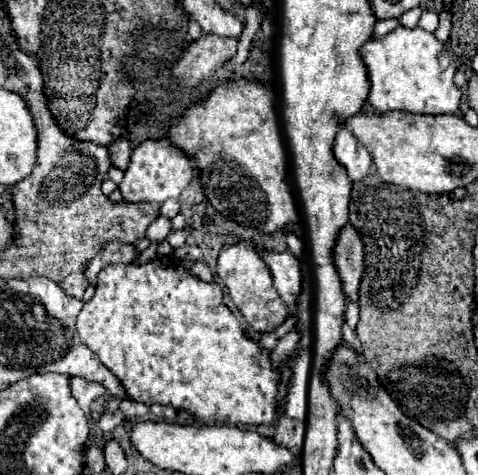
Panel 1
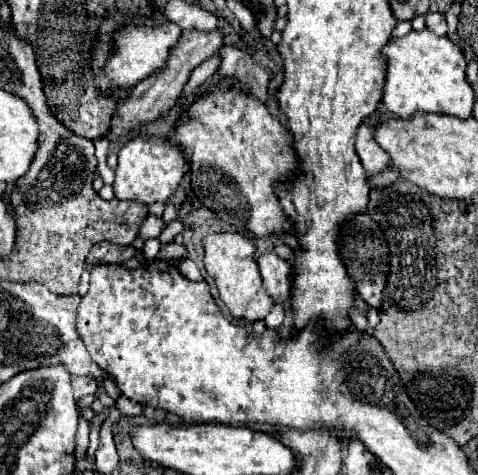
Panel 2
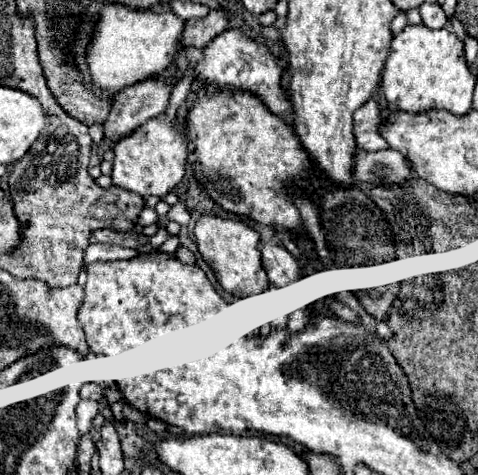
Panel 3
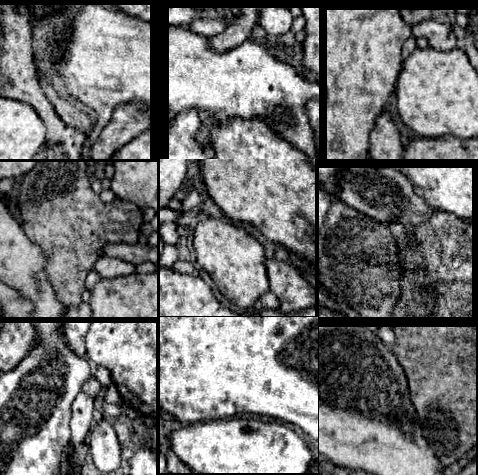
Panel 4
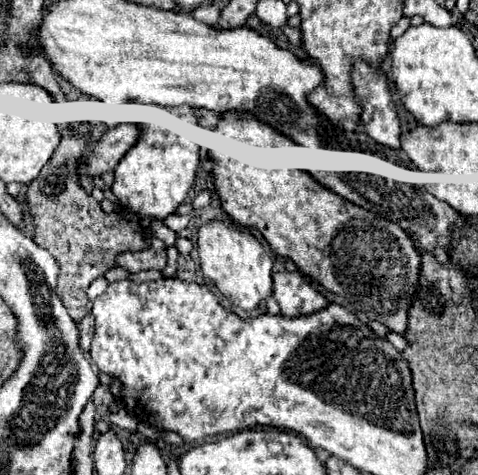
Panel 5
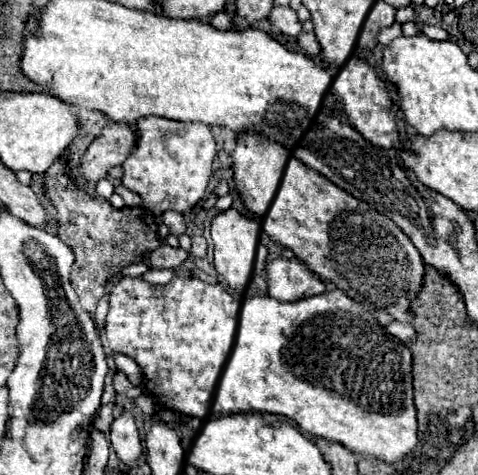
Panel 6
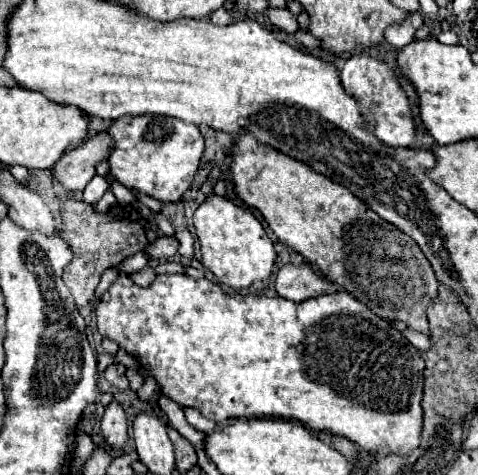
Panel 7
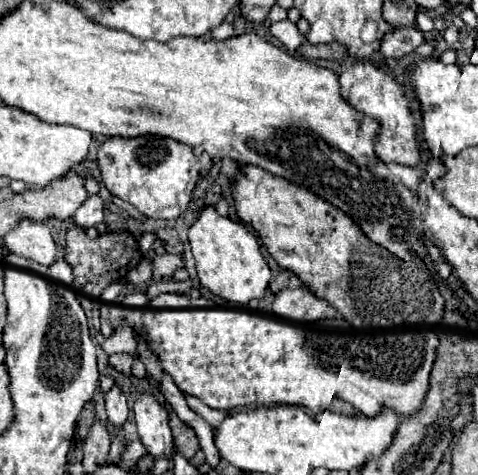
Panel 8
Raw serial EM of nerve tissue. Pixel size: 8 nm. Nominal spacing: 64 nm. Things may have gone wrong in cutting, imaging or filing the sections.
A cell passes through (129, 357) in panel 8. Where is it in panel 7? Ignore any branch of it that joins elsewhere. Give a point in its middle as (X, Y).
(116, 373)

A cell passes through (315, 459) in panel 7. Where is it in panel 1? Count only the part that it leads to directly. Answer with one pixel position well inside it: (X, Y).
(217, 452)

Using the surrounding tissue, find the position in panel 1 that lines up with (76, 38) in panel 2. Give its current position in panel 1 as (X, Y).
(87, 38)

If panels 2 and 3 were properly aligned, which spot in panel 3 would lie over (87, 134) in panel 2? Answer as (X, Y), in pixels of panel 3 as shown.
(84, 124)

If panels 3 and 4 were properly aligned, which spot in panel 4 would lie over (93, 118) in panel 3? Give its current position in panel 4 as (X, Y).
(87, 132)

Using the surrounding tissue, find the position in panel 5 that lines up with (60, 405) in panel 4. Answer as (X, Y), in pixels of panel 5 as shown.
(63, 417)

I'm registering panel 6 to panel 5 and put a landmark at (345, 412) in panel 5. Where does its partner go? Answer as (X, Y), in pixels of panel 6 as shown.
(338, 399)

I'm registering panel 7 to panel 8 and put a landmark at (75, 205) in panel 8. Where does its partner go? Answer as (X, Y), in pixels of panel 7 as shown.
(79, 187)

